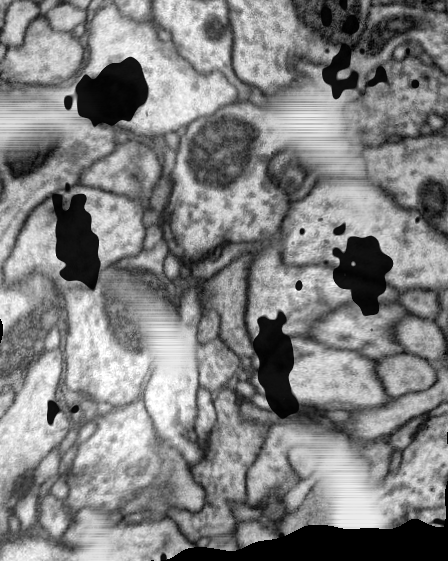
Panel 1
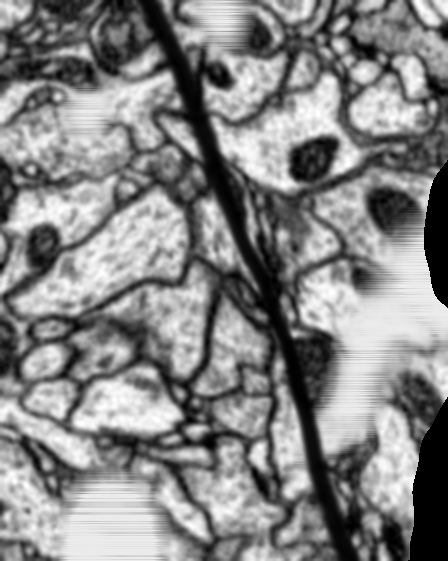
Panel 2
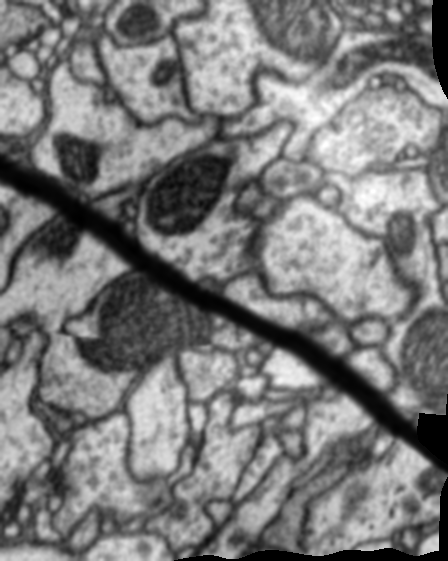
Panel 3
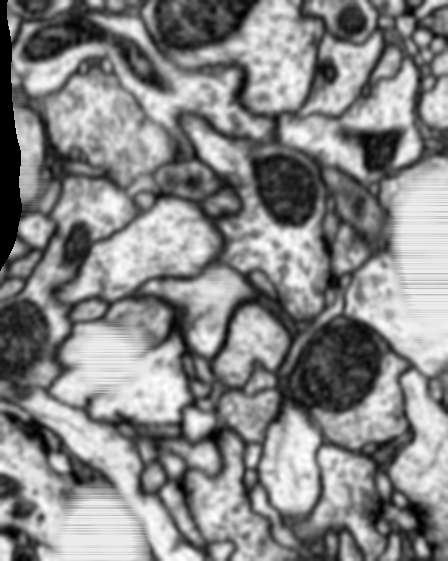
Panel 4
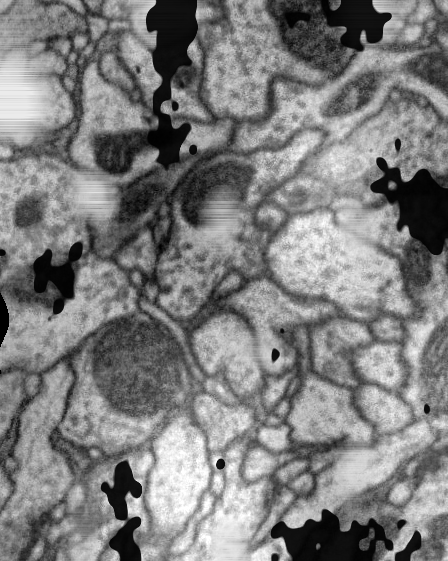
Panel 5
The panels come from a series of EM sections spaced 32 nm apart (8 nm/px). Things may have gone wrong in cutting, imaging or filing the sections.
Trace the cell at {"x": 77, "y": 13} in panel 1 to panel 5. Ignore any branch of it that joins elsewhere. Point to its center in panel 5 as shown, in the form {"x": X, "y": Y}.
{"x": 48, "y": 62}

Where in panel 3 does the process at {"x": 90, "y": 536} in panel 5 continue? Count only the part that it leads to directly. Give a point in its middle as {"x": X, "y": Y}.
{"x": 95, "y": 474}

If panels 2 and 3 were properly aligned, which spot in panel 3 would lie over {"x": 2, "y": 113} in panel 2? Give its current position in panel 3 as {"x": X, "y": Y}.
{"x": 432, "y": 93}

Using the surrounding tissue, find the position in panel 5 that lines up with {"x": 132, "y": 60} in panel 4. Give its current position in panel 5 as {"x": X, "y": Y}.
{"x": 369, "y": 89}

